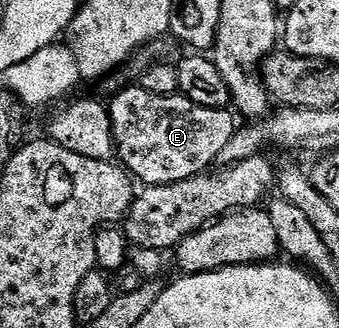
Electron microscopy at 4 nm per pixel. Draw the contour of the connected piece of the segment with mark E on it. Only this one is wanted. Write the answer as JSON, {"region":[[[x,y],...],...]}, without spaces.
{"region":[[[142,86],[127,88],[124,92],[117,93],[109,100],[109,107],[111,138],[115,142],[115,152],[120,156],[118,159],[136,181],[144,180],[142,183],[147,186],[181,182],[208,171],[218,161],[221,150],[229,146],[229,138],[233,131],[232,113],[228,109],[197,106],[182,94],[174,96],[149,94]]]}

